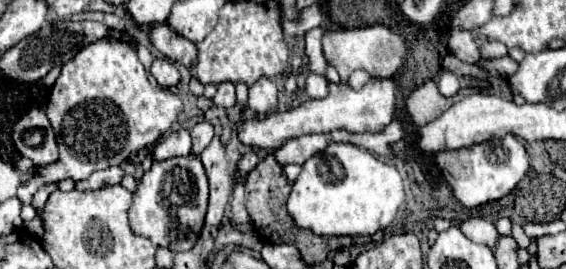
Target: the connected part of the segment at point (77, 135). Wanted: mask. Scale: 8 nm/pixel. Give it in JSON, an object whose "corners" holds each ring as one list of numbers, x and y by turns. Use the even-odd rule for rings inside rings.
{"corners":[[100,39,84,47,62,67,46,105,60,157,46,167,36,165,32,179,18,187,18,199,30,205,42,185,62,179,82,181,98,169,122,165,130,153,154,145,170,129,180,111,180,97,150,83,144,65,130,45]]}

